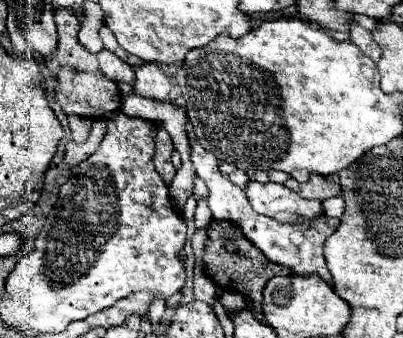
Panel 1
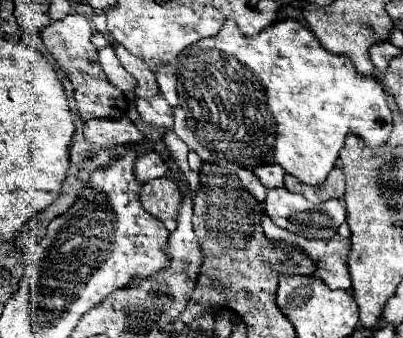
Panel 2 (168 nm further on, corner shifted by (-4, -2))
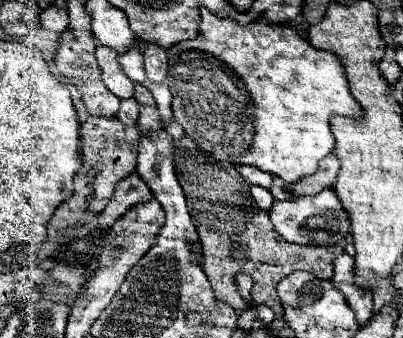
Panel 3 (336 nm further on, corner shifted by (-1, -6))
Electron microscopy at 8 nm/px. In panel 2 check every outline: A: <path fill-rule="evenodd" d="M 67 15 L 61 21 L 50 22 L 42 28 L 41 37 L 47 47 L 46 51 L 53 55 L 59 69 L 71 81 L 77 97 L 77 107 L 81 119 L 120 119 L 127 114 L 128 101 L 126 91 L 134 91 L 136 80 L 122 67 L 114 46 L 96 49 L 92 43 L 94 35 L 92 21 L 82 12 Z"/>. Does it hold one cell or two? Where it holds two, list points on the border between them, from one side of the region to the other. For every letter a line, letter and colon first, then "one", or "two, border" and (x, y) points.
A: two, border (98, 50), (98, 62), (106, 78), (124, 92)

